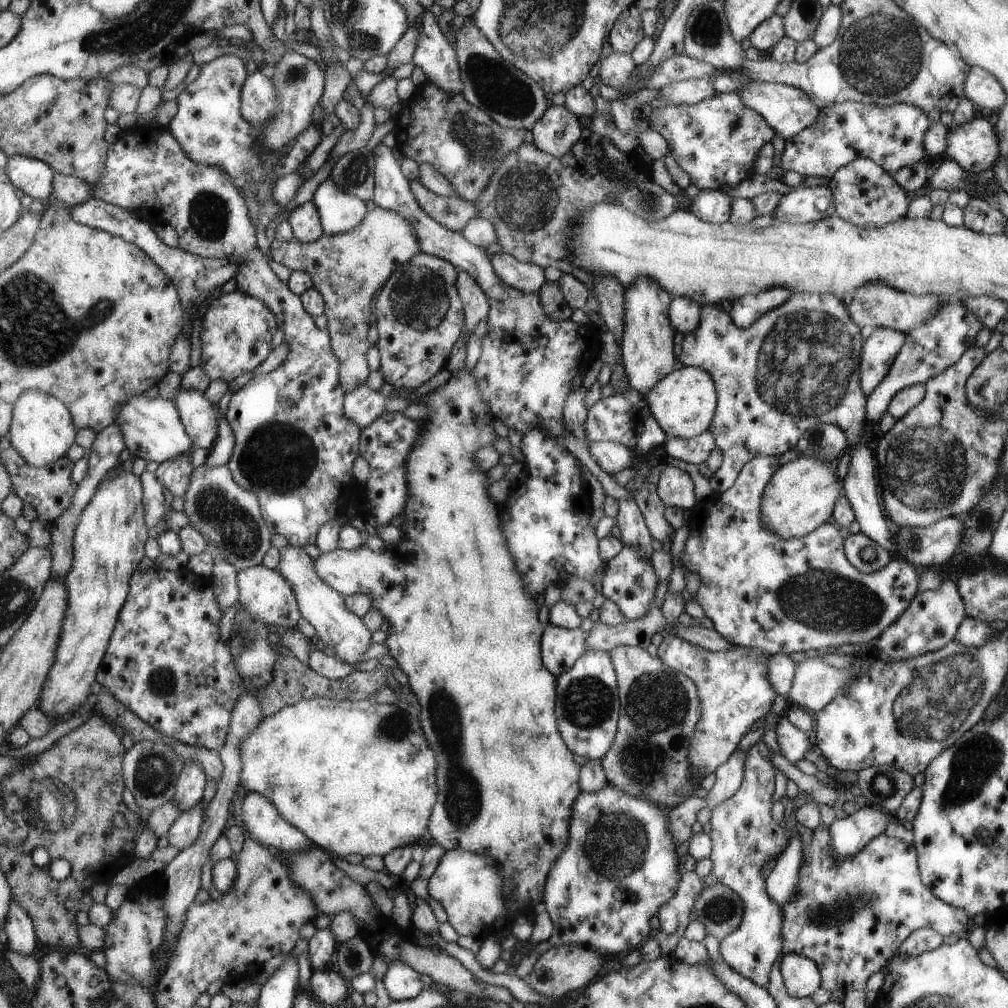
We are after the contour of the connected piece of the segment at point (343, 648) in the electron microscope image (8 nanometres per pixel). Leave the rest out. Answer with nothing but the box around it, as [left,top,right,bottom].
[276,544,372,665]

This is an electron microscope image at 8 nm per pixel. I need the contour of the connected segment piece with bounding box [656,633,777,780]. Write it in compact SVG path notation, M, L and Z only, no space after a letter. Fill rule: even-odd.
M663 633L656 655L666 665L689 677L696 685L700 699L700 719L696 722L692 742L689 743L689 762L693 780L714 772L747 733L747 728L760 718L765 718L777 693L767 681L766 656L761 651L732 645L724 651L703 650L697 645Z

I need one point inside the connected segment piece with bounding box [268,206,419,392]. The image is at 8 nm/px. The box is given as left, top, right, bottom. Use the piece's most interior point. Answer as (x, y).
(346, 268)

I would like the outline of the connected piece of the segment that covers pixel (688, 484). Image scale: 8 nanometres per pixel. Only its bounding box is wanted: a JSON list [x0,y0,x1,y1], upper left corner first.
[656,464,695,508]

